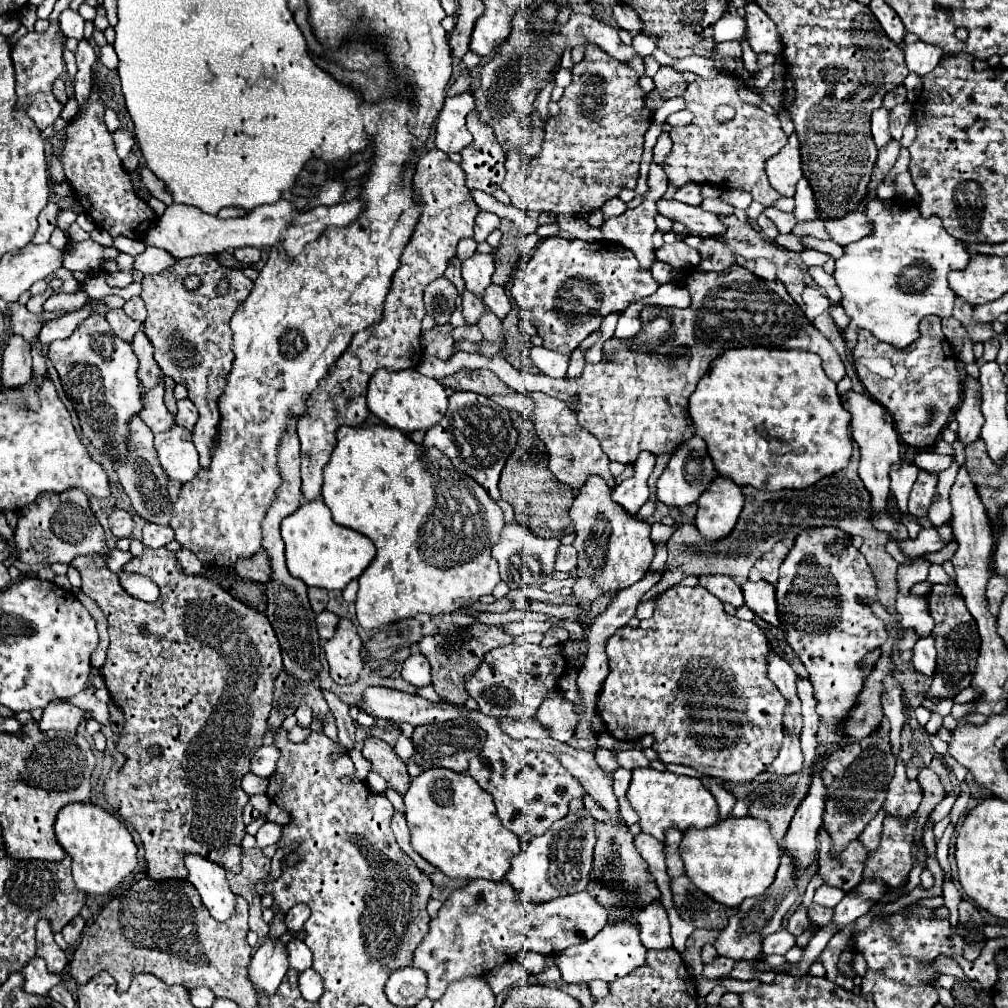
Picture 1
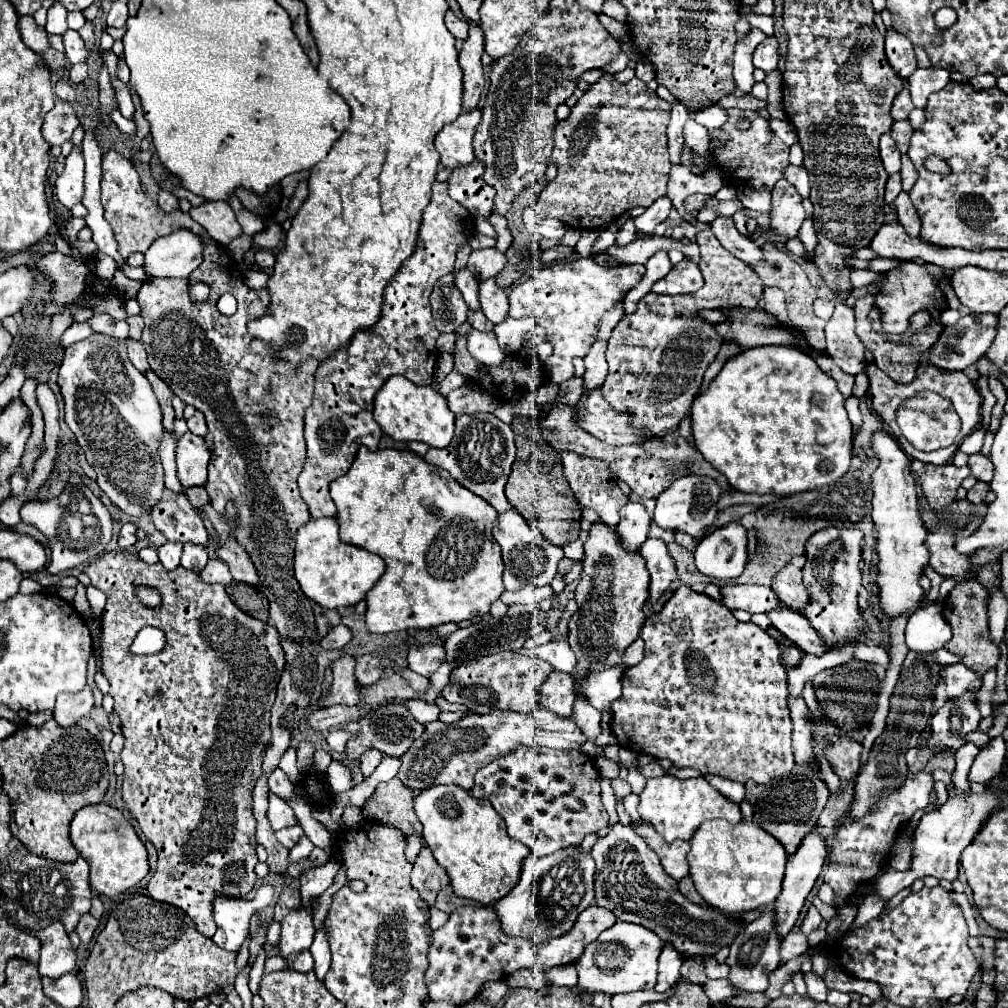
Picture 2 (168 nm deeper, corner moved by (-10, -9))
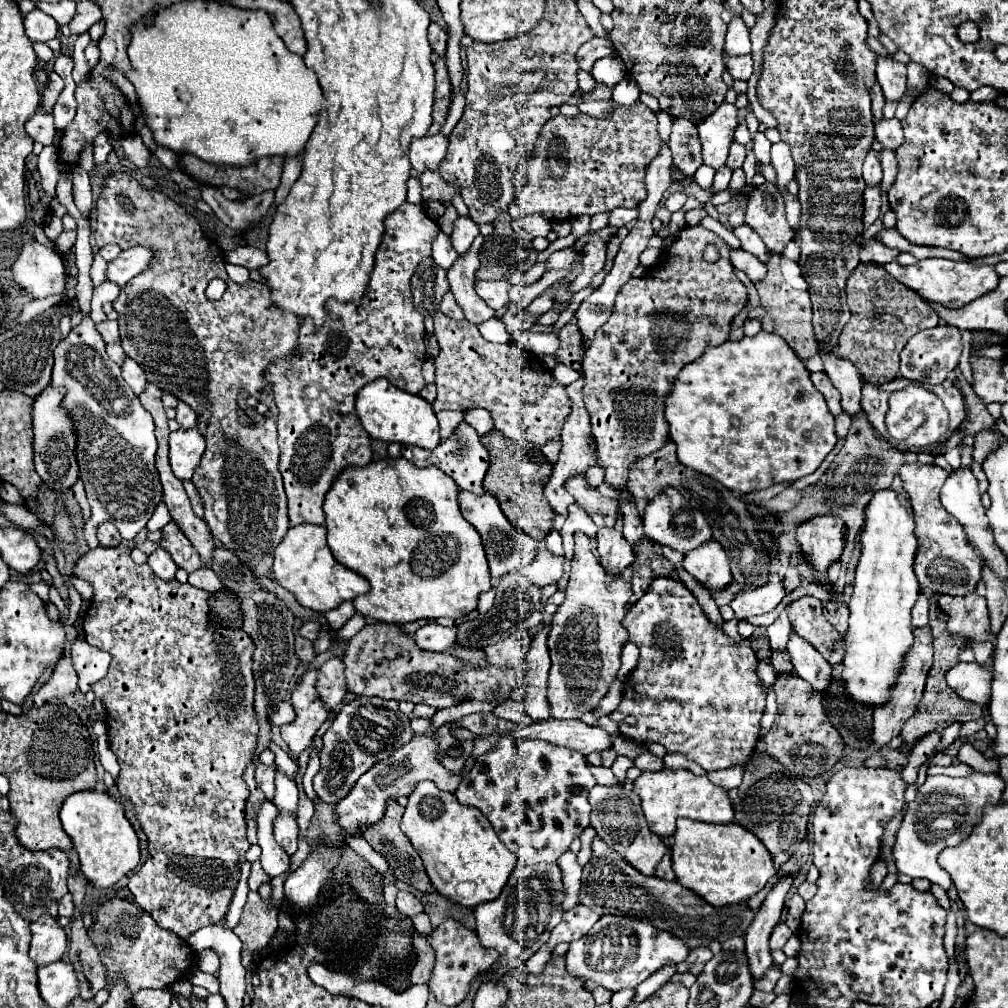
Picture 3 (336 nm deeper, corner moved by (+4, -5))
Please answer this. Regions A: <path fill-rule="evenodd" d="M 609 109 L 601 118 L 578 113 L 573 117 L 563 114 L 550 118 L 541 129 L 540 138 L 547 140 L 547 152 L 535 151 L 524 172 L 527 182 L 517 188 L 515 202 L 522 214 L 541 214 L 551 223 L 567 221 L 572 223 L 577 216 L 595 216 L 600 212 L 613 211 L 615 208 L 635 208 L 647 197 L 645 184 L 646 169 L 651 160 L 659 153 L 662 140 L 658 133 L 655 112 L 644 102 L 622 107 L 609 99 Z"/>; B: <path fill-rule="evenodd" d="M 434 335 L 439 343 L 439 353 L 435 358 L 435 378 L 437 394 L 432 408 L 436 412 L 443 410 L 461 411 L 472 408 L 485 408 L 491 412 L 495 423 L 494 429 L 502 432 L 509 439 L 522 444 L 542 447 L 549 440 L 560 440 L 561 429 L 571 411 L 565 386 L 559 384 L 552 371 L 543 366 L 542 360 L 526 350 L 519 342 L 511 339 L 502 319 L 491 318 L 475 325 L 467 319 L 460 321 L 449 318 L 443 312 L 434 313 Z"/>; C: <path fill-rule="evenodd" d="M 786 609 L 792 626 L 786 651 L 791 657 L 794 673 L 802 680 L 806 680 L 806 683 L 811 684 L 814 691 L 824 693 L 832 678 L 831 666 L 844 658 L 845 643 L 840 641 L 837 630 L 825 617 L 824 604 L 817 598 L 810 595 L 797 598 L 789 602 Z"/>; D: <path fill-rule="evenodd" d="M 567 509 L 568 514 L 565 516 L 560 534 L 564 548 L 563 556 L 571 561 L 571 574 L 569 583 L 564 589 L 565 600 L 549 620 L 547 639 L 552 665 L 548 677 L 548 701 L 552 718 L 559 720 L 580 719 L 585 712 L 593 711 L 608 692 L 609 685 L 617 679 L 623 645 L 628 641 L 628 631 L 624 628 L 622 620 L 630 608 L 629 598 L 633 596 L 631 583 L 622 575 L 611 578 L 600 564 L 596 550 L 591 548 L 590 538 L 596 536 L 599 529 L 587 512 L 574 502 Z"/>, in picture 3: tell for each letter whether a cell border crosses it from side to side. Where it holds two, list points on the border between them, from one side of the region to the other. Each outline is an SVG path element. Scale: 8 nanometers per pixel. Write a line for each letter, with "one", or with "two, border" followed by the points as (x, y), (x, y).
A: one
B: two, border (477, 325), (478, 331), (489, 341), (505, 342), (512, 339)
C: two, border (792, 631), (806, 639), (832, 664)
D: two, border (589, 538), (581, 529), (574, 536), (574, 554), (571, 561)

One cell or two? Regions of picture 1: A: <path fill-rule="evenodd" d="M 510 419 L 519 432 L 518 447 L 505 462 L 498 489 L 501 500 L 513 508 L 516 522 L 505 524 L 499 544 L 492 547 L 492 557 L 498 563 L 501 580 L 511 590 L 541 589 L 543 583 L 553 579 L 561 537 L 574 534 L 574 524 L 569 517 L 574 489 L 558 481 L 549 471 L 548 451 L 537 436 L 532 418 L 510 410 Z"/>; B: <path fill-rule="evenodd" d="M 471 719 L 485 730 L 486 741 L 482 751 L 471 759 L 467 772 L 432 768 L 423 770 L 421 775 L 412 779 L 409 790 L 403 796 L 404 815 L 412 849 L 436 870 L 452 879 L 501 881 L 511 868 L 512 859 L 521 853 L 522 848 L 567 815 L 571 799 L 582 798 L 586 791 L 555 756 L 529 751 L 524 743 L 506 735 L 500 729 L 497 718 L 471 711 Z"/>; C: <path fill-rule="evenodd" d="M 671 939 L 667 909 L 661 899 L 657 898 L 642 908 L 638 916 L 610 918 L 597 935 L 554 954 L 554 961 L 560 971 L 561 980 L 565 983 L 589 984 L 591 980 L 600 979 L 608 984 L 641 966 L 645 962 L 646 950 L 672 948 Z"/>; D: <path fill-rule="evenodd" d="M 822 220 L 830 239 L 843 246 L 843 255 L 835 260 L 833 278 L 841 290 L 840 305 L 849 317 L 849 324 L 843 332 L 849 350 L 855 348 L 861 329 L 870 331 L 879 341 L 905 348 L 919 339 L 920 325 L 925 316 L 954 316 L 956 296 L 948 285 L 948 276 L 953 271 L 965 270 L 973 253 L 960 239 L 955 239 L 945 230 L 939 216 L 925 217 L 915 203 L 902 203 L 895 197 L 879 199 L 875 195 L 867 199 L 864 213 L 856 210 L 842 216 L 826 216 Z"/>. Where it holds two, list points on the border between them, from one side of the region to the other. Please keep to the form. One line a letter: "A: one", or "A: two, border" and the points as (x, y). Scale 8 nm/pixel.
A: two, border (516, 522), (518, 521), (526, 526), (536, 536), (555, 537), (559, 540)
B: two, border (465, 772), (492, 797), (499, 820), (516, 836), (522, 847)
C: two, border (636, 916), (635, 919), (639, 926), (639, 938), (646, 949)
D: two, border (864, 213), (869, 222), (869, 232), (843, 246)

